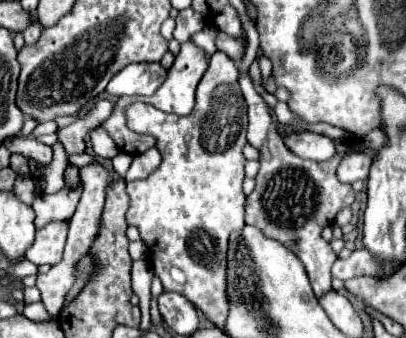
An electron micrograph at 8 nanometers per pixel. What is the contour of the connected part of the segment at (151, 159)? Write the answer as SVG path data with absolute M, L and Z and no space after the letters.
M152 147L152 149L148 149L148 151L140 153L140 155L136 155L136 157L132 159L130 169L128 169L126 181L134 181L134 179L144 179L144 177L148 177L152 171L158 169L160 163L162 163L162 157L160 157L160 153L158 153L156 147Z

